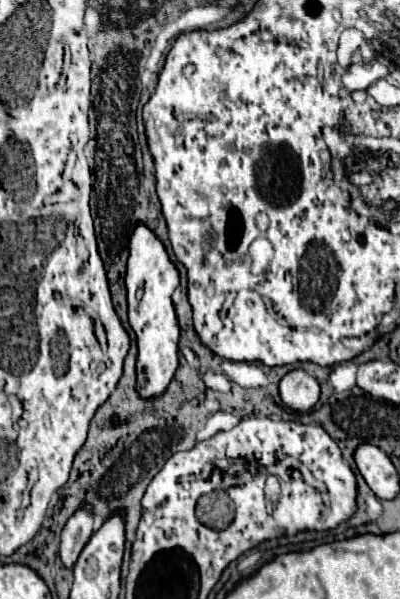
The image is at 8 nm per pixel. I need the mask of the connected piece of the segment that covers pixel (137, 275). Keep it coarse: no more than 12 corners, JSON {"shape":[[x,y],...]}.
{"shape":[[137,223],[127,299],[137,393],[161,397],[179,365],[179,271]]}

